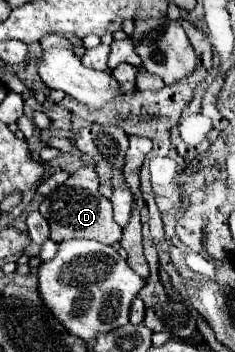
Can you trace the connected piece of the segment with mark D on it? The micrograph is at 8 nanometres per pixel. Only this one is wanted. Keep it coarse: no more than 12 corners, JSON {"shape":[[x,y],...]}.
{"shape":[[95,166],[43,198],[49,238],[121,240]]}

